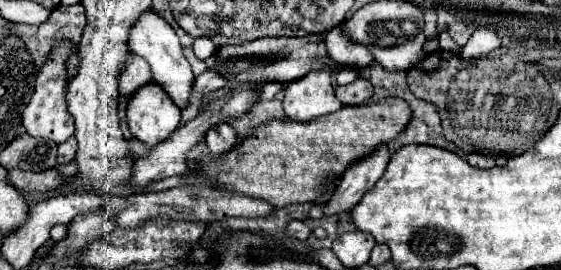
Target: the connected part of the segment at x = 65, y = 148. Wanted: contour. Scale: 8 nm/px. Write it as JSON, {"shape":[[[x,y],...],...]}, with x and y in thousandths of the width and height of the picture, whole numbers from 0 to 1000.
{"shape":[[[121,511],[118,526],[111,526],[103,541],[103,607],[118,607],[118,600],[128,600],[132,578],[135,578],[135,556],[139,556],[139,526],[135,511]]]}

